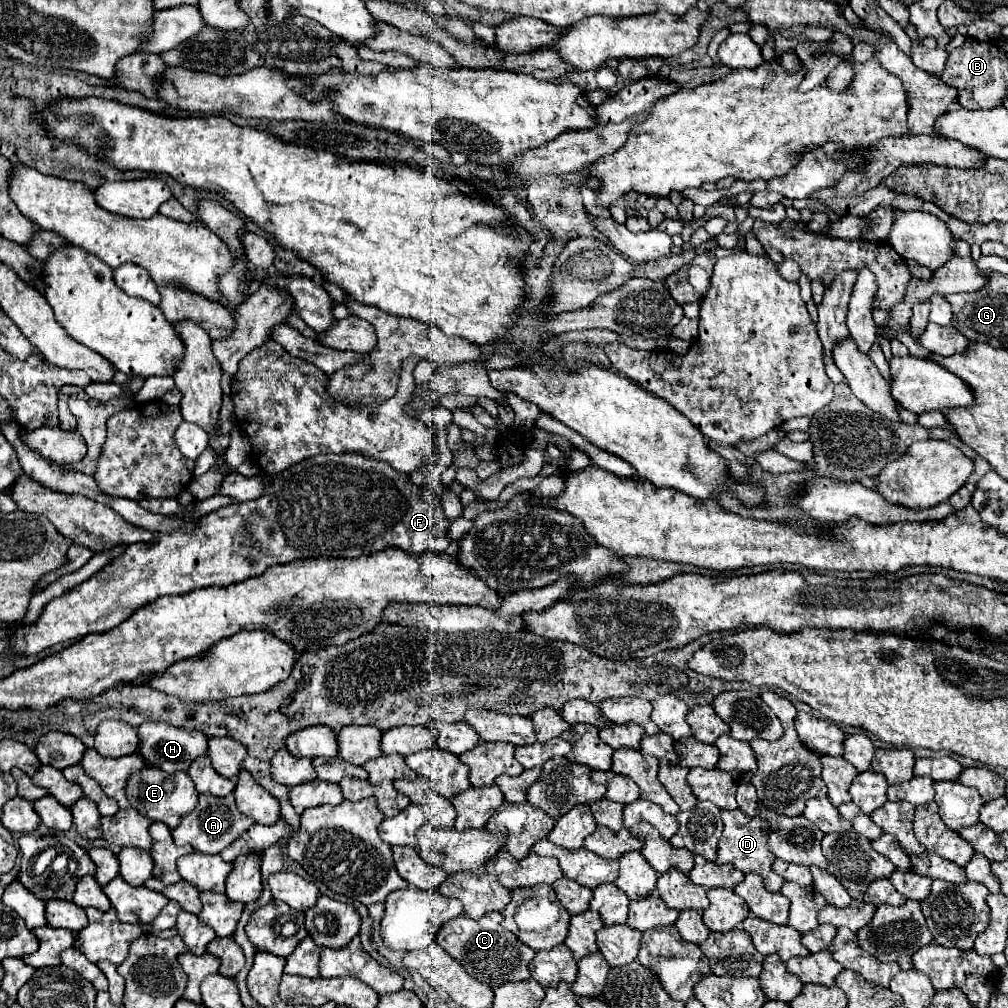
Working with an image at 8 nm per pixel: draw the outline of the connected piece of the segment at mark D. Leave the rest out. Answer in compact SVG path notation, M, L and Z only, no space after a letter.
M736 809L736 811L722 811L722 823L724 823L724 833L722 839L718 841L716 863L718 865L732 863L742 873L758 873L764 879L766 889L778 893L784 885L784 879L772 871L774 855L768 849L768 821L760 817L748 817L740 809Z

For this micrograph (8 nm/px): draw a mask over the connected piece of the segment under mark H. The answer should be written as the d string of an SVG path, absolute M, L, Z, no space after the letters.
M146 721L138 727L138 739L140 739L138 753L142 755L142 759L146 759L148 765L158 767L166 773L186 771L190 767L190 763L198 755L206 755L206 749L208 749L208 737L202 735L202 731L186 731L186 729L172 727L170 723Z

